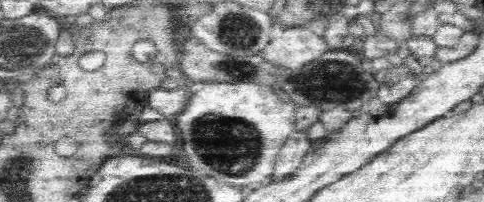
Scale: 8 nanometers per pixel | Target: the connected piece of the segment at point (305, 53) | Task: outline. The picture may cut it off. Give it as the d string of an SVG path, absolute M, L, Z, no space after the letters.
M303 25L284 28L281 36L269 41L262 52L263 57L277 65L294 69L301 69L308 62L317 60L330 50L324 36L309 28Z

